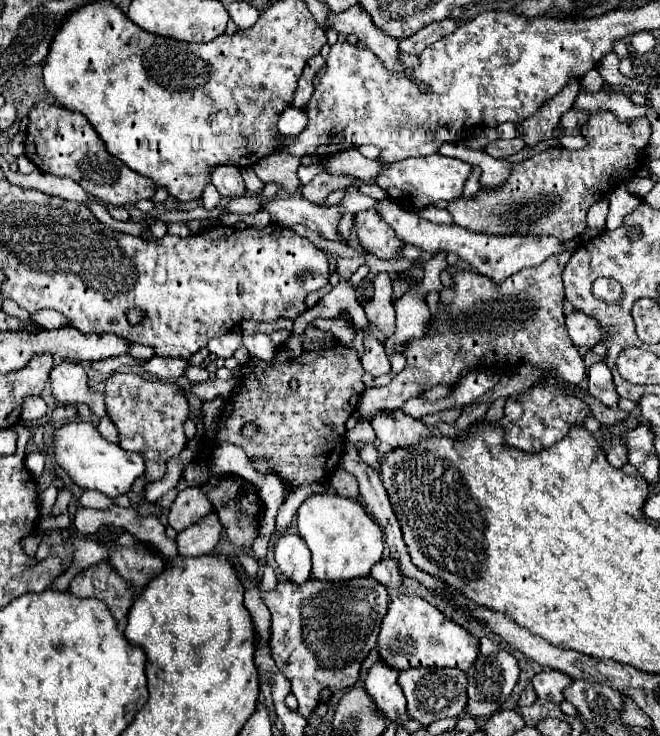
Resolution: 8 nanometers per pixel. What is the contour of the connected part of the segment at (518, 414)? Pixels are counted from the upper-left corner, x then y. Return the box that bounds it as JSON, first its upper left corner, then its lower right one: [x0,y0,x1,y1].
[501,388,591,452]

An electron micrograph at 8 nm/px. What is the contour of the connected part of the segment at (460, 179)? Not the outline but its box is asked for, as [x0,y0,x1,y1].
[375,154,471,210]

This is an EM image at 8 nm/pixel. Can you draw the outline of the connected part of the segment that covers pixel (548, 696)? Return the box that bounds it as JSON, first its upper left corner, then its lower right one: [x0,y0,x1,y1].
[529,670,573,704]

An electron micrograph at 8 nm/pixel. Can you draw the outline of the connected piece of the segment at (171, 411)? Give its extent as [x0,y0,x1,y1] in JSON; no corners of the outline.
[105,372,189,502]

